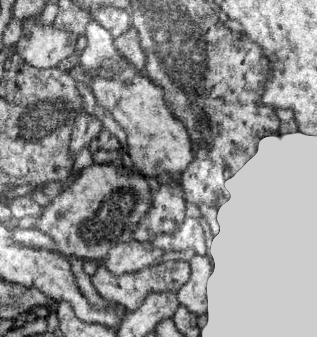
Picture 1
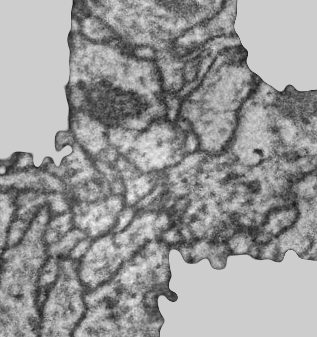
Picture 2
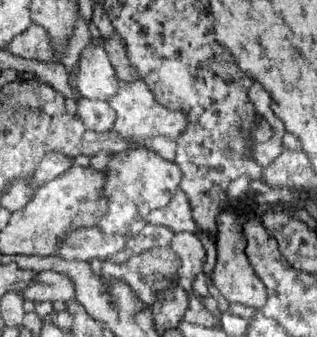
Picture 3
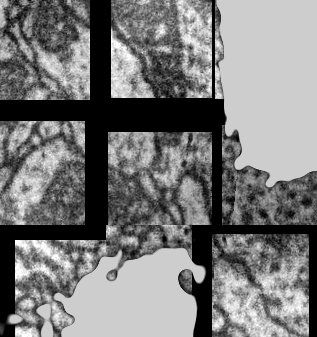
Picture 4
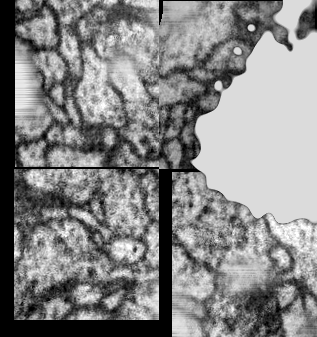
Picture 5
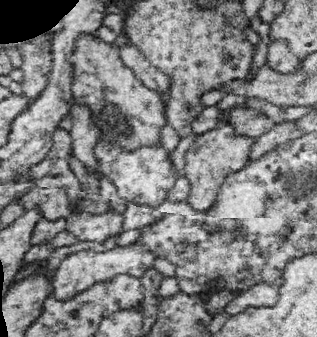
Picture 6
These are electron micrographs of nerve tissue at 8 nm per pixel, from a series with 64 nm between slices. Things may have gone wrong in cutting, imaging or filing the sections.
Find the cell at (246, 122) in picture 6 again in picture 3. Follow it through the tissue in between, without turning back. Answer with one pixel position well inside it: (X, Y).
(96, 80)

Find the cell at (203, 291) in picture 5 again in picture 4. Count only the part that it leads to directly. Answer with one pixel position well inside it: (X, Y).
(66, 48)

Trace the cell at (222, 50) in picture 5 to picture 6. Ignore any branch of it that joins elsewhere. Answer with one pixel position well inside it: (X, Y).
(84, 135)

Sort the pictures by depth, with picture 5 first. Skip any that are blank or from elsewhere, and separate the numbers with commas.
5, 3, 6, 2, 1, 4

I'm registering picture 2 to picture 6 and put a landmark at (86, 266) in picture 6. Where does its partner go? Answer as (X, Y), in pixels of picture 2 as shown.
(103, 252)

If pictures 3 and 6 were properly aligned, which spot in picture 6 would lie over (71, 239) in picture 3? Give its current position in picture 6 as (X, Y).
(84, 100)

